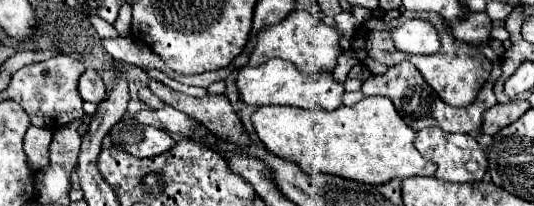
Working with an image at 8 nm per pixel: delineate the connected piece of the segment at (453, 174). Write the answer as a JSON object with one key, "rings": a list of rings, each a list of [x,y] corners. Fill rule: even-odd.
{"rings":[[[435,126],[423,128],[421,132],[417,132],[415,148],[419,150],[419,154],[423,158],[437,164],[435,178],[439,178],[439,180],[455,182],[455,184],[479,182],[479,180],[483,180],[483,174],[487,172],[487,158],[483,154],[483,148],[469,134],[445,134],[441,128],[435,128]]]}

